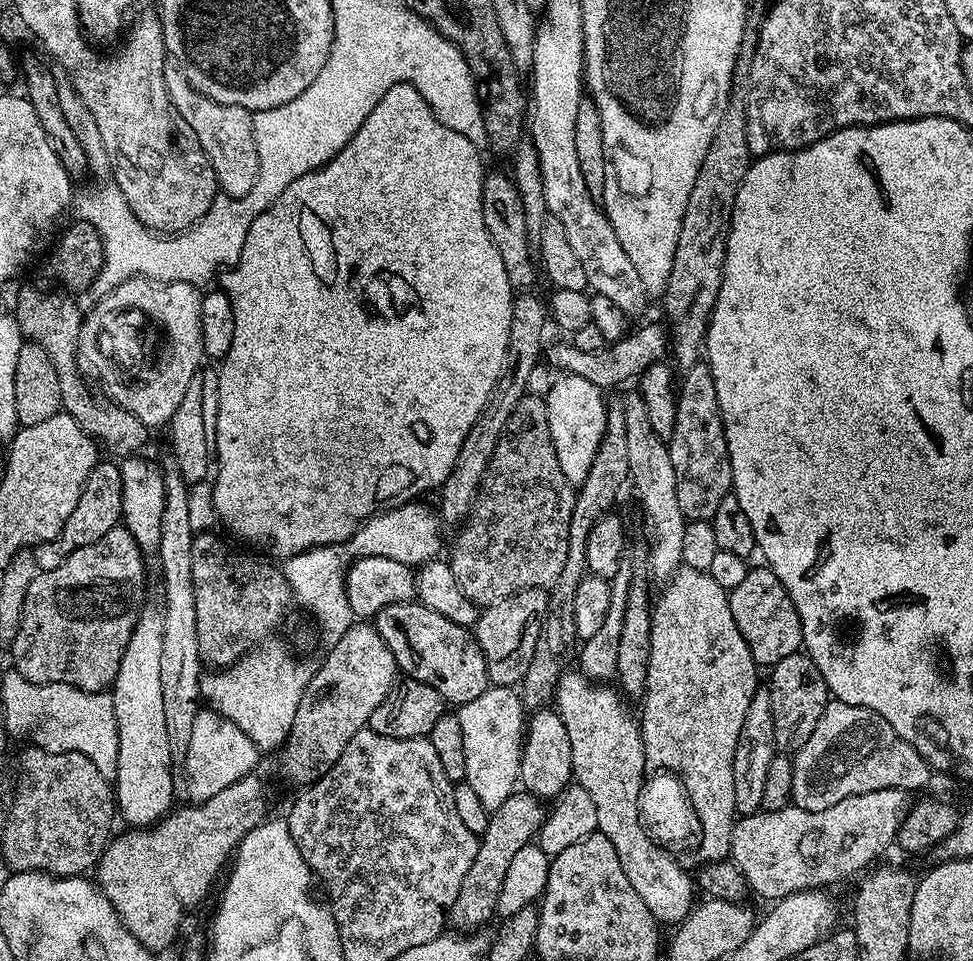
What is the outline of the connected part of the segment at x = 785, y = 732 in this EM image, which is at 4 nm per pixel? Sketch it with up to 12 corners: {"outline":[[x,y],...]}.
{"outline":[[803,650],[771,665],[774,742],[795,754],[830,699]]}

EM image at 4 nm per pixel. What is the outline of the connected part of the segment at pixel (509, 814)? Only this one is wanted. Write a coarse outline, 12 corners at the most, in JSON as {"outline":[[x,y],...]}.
{"outline":[[541,797],[491,809],[450,913],[453,929],[497,915],[514,854],[544,825]]}

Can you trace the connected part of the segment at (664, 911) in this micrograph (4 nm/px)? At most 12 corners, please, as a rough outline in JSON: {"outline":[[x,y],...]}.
{"outline":[[565,671],[572,774],[630,886],[664,926],[694,880],[638,818],[640,725],[615,687]]}

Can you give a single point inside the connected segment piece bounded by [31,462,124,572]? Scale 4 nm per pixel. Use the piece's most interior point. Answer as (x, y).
(100, 509)

